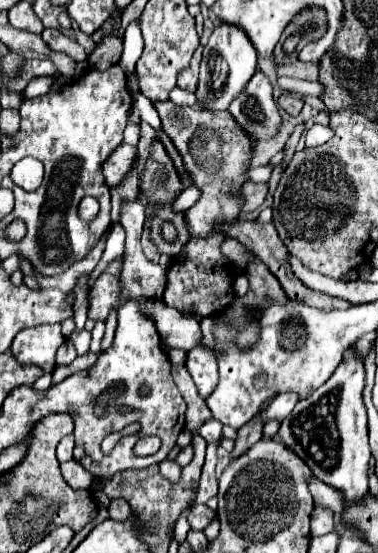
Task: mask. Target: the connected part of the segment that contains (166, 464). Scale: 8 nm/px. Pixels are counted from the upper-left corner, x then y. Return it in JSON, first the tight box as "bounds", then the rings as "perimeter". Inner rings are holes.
{"bounds":[159,460,181,483],"perimeter":[[[164,460],[159,464],[161,474],[175,483],[181,477],[181,468],[174,461]]]}

